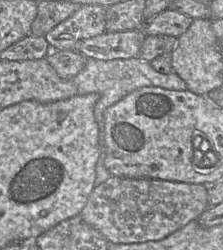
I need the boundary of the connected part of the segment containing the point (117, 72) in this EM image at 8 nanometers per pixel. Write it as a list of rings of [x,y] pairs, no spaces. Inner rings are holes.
[[[139,57],[128,59],[98,60],[88,58],[85,67],[72,79],[77,87],[78,95],[98,94],[99,98],[94,107],[94,116],[102,131],[101,154],[96,163],[95,186],[106,182],[112,175],[105,166],[106,151],[103,146],[104,111],[120,101],[131,92],[143,87],[161,87],[169,90],[187,90],[188,86],[175,72],[162,74],[156,71],[150,62]]]

